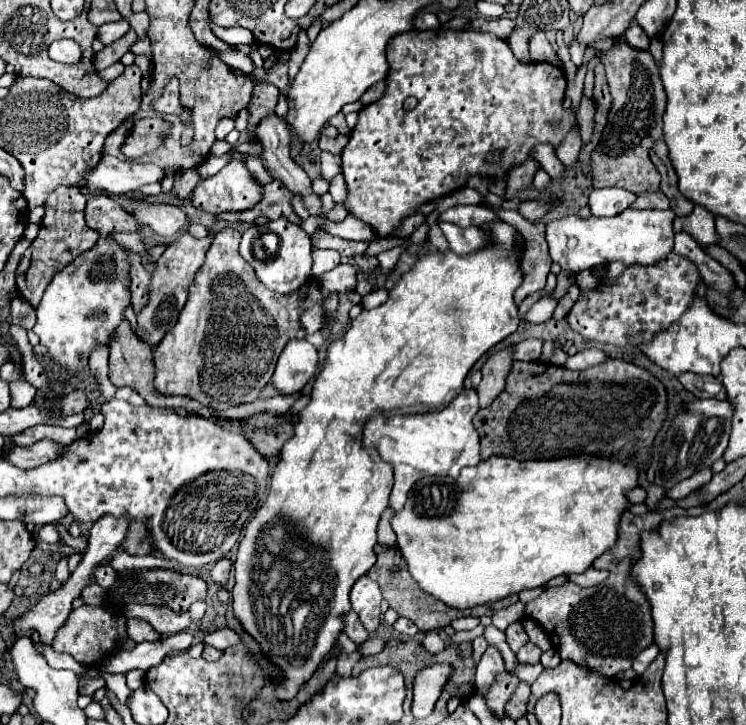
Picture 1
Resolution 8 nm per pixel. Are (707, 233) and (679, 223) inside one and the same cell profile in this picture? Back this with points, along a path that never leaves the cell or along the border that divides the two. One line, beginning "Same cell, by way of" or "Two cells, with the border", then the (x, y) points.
Same cell, by way of (687, 225)

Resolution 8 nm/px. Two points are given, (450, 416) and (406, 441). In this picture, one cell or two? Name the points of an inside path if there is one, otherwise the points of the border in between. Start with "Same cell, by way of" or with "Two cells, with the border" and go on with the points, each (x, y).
Same cell, by way of (441, 418), (438, 428)

